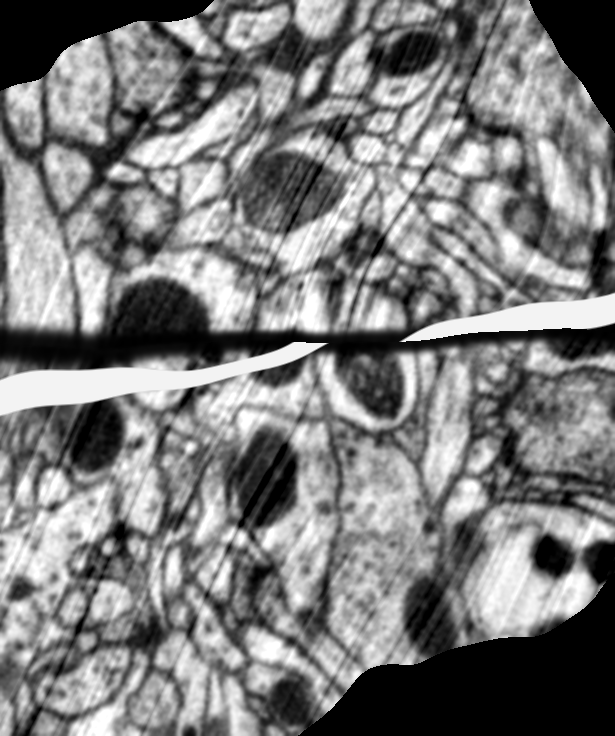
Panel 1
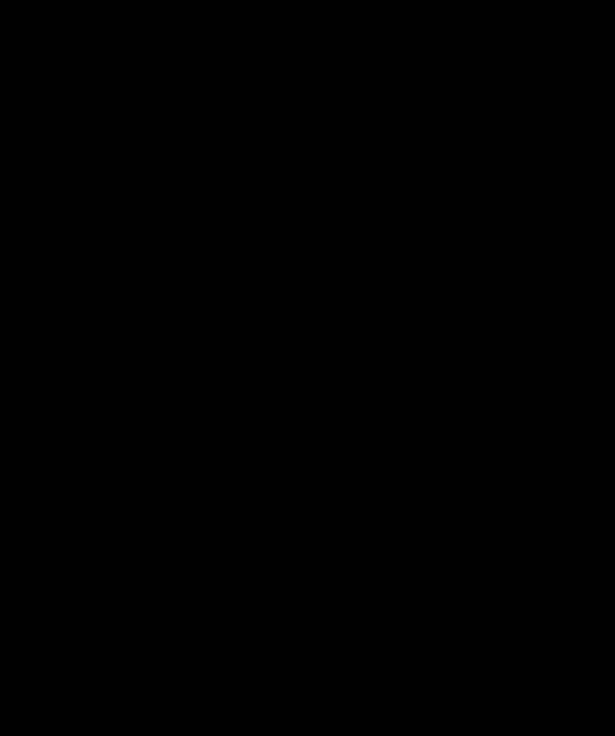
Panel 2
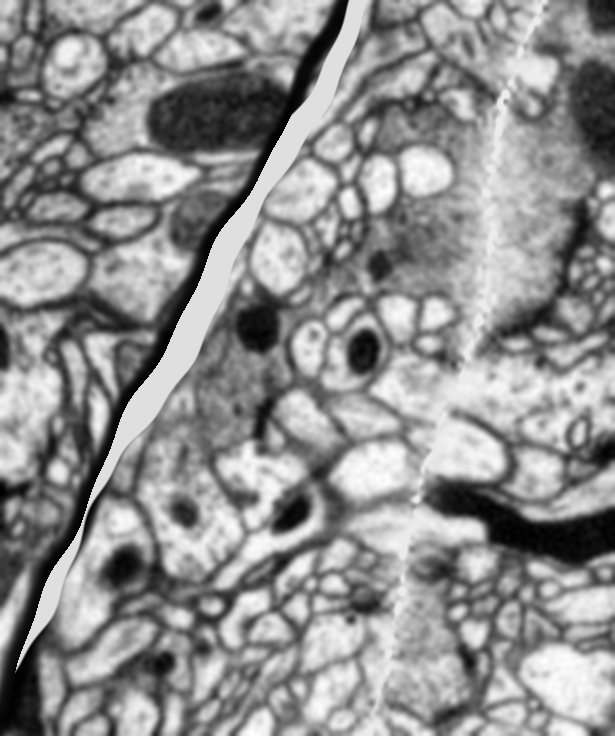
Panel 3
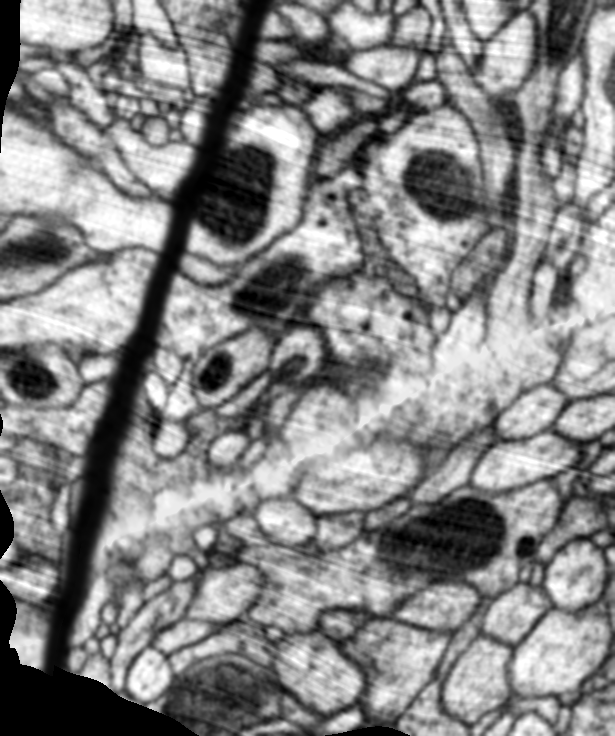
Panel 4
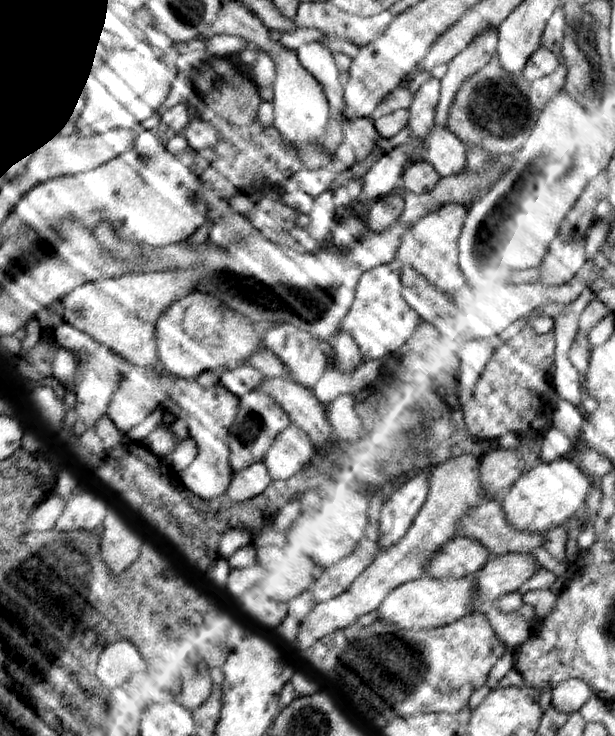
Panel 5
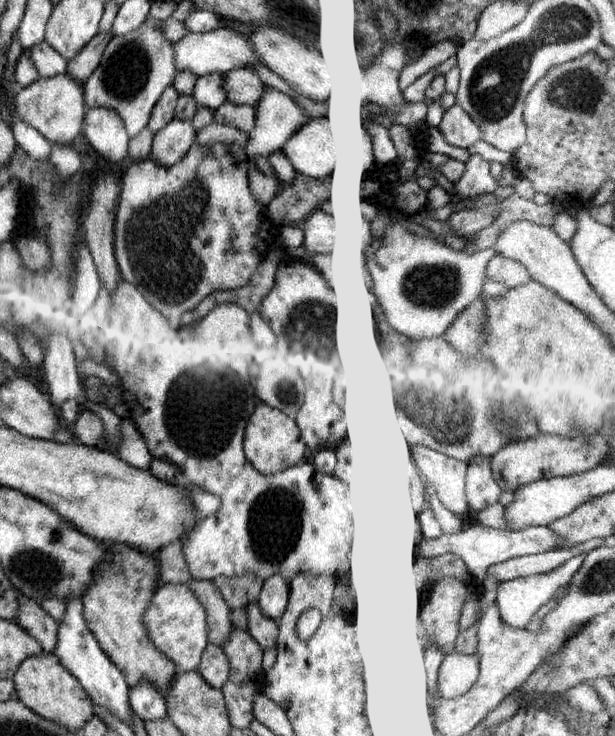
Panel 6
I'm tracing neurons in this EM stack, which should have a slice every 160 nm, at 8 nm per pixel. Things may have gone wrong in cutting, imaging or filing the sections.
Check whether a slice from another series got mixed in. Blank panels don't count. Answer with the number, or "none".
none

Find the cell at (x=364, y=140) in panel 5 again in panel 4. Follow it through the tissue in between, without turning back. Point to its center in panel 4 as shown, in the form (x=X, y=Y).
(x=392, y=68)

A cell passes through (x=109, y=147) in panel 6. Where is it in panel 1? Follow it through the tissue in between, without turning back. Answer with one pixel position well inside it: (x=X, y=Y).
(x=351, y=71)

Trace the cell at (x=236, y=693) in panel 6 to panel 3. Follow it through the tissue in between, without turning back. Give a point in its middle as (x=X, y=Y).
(x=228, y=114)

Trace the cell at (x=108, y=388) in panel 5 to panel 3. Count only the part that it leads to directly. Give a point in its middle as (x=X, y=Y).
(x=561, y=355)

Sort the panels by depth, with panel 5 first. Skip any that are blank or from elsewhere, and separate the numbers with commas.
5, 3, 4, 1, 6

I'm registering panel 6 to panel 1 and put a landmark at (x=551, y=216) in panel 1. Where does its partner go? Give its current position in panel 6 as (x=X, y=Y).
(x=380, y=49)

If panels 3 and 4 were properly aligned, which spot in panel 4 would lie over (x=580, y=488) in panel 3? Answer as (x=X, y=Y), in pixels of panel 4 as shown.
(x=106, y=213)

